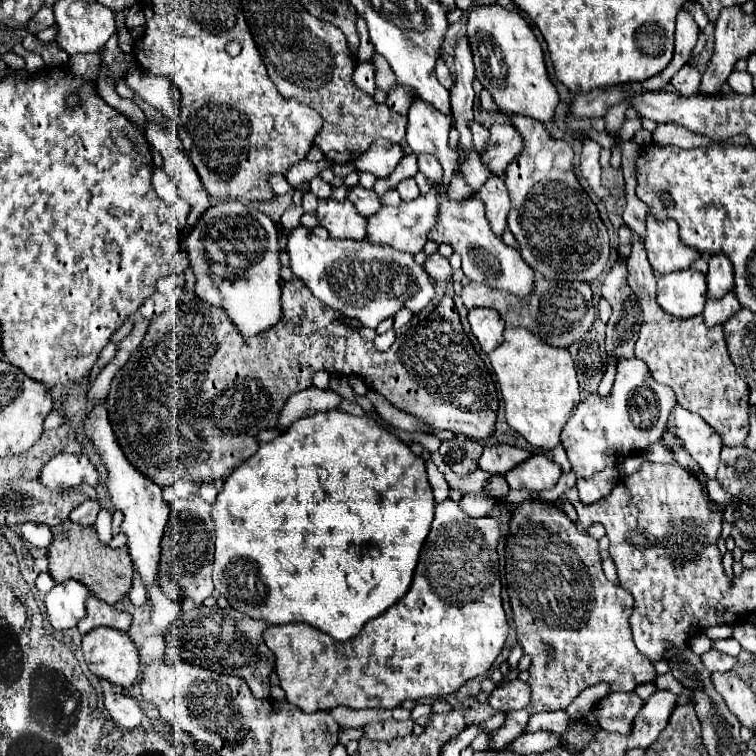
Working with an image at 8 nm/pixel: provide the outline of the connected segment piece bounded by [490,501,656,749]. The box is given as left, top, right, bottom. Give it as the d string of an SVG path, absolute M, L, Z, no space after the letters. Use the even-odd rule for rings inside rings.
M522 501L522 505L514 511L510 521L510 537L506 541L506 581L520 645L524 653L532 657L532 665L528 669L532 701L530 707L522 711L508 711L504 725L490 731L490 735L494 735L494 739L490 739L494 749L506 749L512 739L522 735L532 715L558 709L566 711L584 689L598 685L600 681L608 683L610 693L634 691L634 687L640 683L654 683L656 671L652 661L648 661L632 641L630 615L634 611L634 597L620 585L606 579L598 541L588 533L582 533L562 509L540 501Z

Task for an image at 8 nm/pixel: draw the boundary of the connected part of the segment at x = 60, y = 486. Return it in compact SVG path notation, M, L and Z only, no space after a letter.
M60 453L52 457L40 475L40 481L52 491L72 489L82 481L94 487L98 485L98 479L100 479L98 469L92 465L92 461L84 453L82 455Z

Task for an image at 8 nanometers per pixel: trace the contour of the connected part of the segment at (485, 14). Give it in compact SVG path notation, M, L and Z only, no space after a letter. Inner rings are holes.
M498 3L476 5L468 13L466 37L470 39L470 49L474 55L476 79L492 93L502 111L526 115L542 123L552 119L558 105L558 91L548 77L542 45L520 13Z

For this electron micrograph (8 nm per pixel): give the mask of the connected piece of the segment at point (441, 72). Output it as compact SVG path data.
M438 61L438 63L436 63L436 77L438 77L438 81L440 81L448 91L454 87L454 79L450 77L450 71L448 71L448 67L446 67L444 61Z

